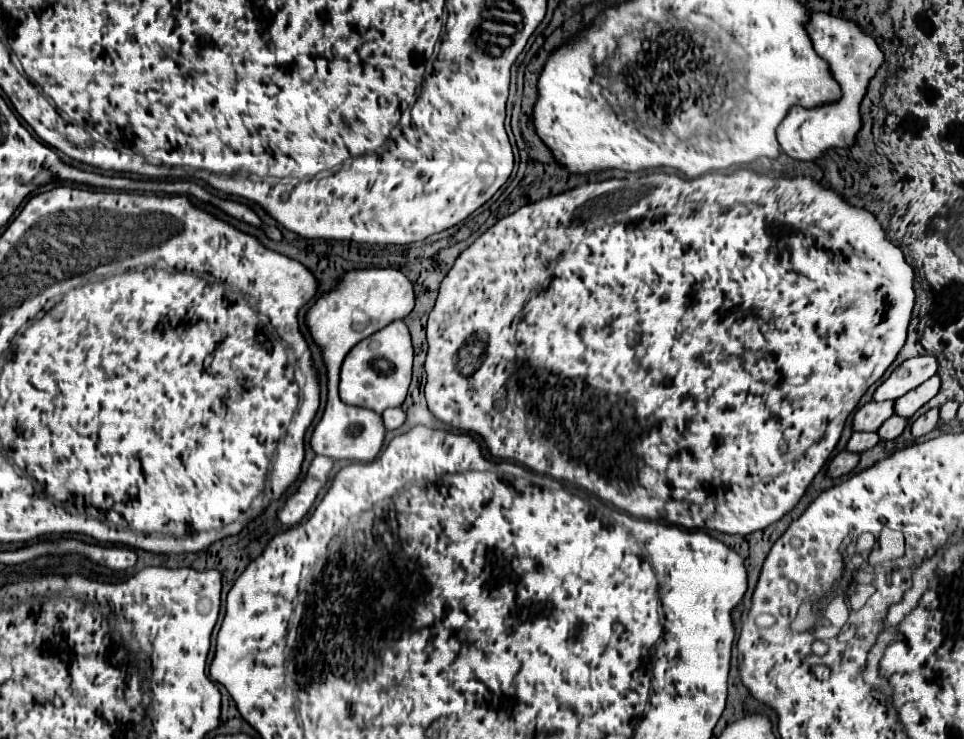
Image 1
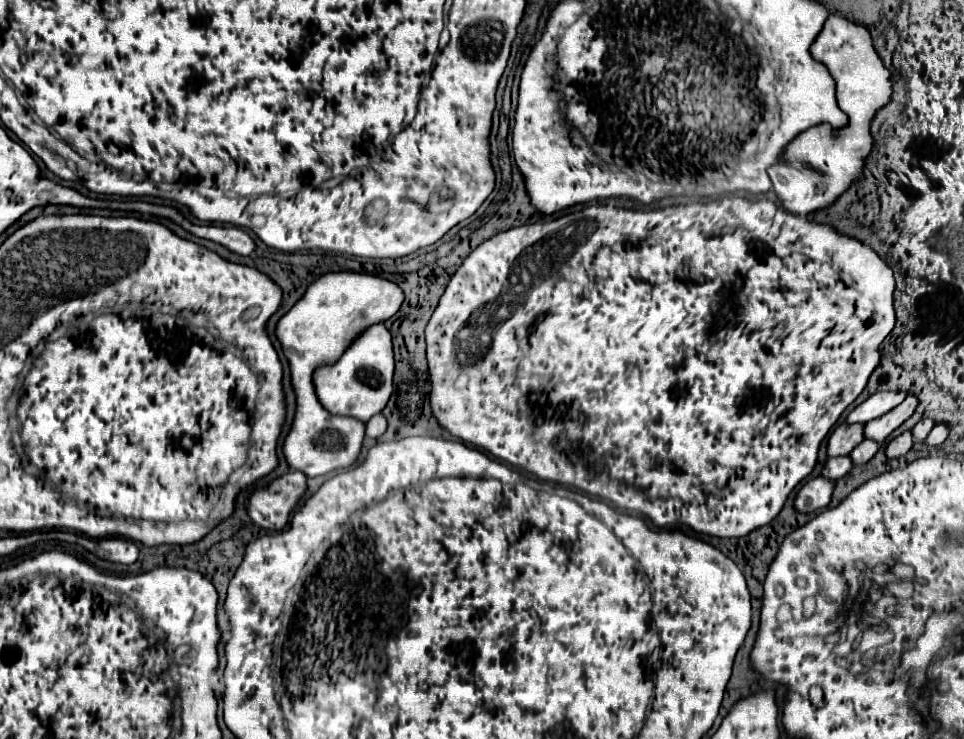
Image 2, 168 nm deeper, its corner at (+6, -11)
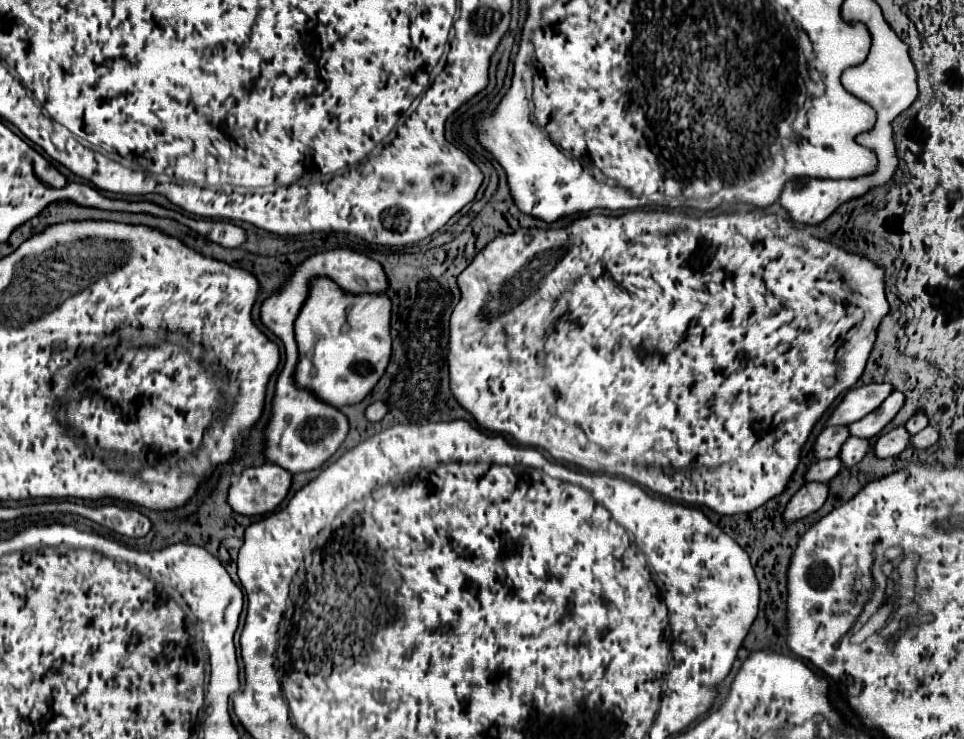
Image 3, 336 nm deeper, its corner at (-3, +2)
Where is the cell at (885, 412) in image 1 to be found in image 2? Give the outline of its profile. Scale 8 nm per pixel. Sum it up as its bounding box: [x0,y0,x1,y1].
[827,424,865,456]

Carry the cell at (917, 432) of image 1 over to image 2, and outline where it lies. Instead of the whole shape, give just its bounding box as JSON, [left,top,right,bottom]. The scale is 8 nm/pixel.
[887,432,913,458]

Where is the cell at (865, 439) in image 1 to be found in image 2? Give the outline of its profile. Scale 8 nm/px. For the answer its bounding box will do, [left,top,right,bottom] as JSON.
[823,456,853,480]

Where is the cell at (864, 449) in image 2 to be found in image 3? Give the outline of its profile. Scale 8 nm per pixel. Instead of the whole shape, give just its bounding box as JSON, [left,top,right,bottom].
[838,437,868,467]

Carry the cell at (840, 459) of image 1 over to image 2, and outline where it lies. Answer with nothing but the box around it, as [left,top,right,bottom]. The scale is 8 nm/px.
[795,476,835,512]

